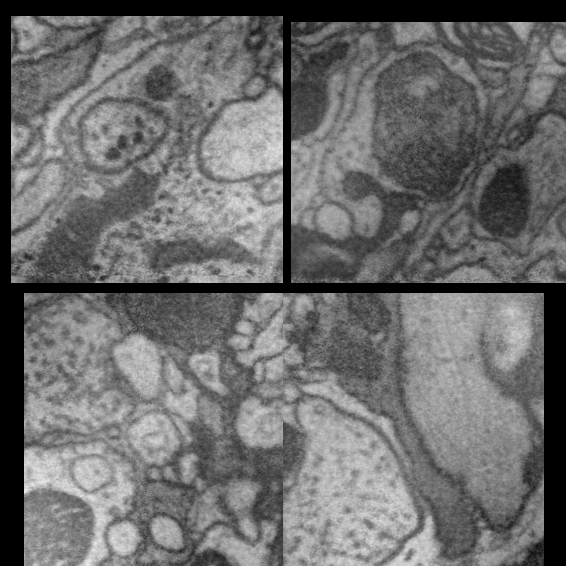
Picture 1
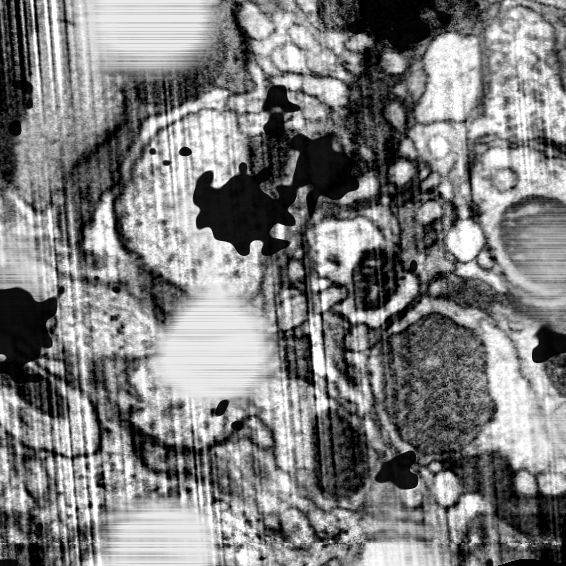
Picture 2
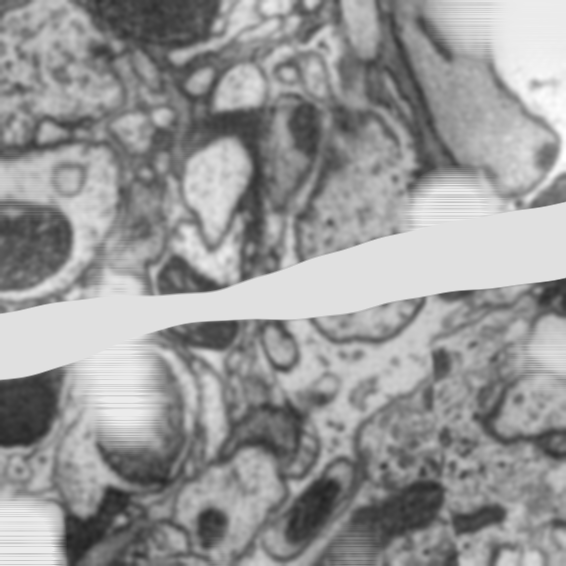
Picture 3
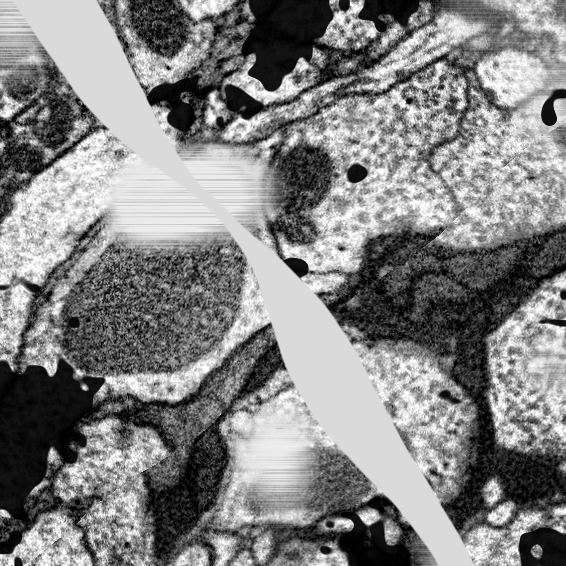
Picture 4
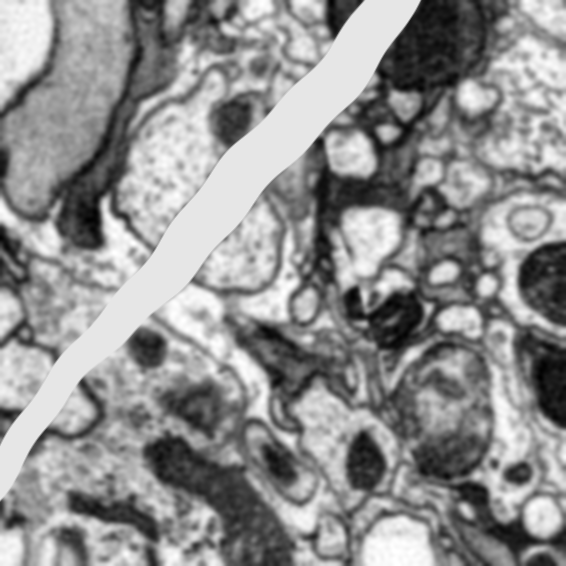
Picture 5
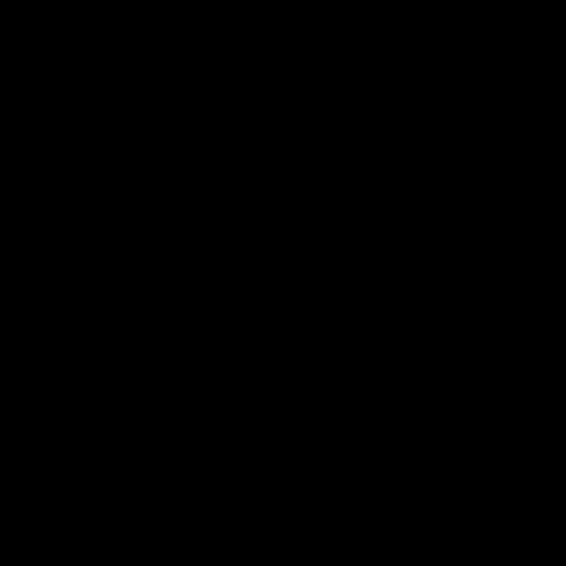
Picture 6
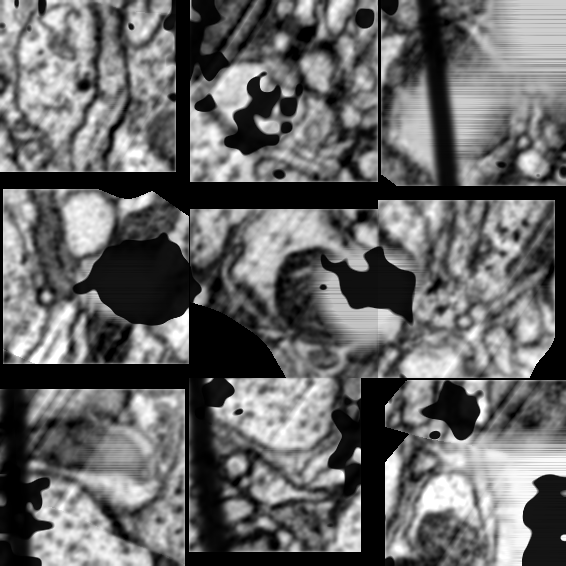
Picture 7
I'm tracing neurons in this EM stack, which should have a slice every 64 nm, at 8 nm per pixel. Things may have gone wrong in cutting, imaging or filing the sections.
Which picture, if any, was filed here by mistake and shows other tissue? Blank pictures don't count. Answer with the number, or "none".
4

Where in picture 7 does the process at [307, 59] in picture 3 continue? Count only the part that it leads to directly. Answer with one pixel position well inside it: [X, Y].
[79, 558]

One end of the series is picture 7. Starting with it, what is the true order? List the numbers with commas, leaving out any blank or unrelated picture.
7, 2, 1, 5, 3

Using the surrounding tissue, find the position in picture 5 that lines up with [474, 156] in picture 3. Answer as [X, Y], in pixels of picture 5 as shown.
[72, 174]

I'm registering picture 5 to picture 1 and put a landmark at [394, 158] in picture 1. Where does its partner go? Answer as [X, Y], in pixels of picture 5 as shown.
[477, 446]

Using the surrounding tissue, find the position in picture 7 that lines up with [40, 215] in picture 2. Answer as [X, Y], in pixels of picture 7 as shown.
[143, 436]

